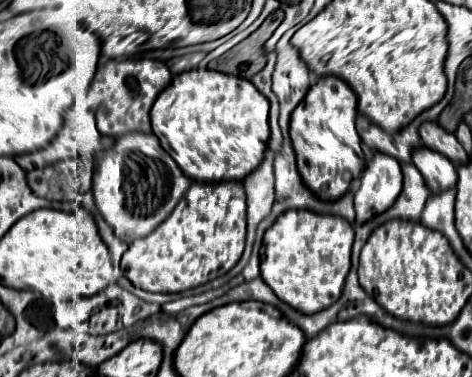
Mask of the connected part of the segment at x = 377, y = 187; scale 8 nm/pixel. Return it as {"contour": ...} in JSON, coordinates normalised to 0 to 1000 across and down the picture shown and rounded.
{"contour":[[[792,408],[788,430],[767,462],[767,488],[750,515],[754,594],[780,589],[792,568],[822,557],[852,504],[852,451],[847,435],[818,414]]]}

